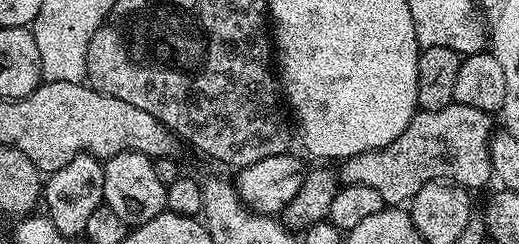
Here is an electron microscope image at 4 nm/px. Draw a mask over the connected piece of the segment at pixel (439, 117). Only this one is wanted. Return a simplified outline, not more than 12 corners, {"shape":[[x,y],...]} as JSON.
{"shape":[[418,110],[391,145],[344,160],[340,182],[386,205],[423,185],[494,178],[488,111]]}

